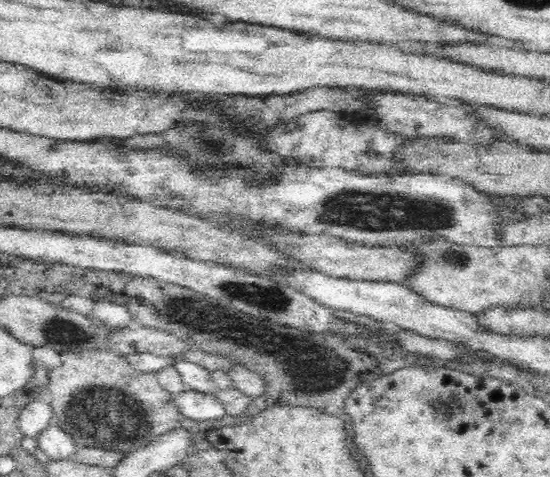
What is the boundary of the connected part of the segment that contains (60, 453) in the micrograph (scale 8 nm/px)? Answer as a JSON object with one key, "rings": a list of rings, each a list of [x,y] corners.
{"rings":[[[55,422],[42,431],[36,441],[37,447],[52,460],[68,459],[76,454],[79,447],[76,440]]]}

